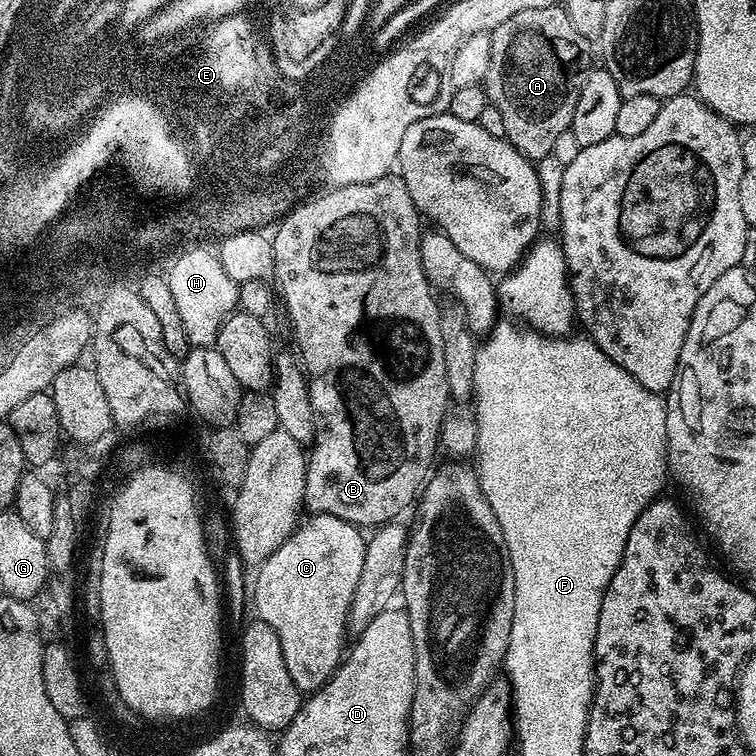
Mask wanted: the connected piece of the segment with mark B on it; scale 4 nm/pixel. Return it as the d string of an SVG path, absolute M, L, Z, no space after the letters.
M390 174L390 184L382 184L382 178L362 182L354 186L342 186L324 190L313 200L297 203L296 207L279 221L276 233L271 233L272 253L274 254L274 284L278 296L288 307L292 328L296 331L296 344L300 347L299 359L306 369L310 402L316 419L316 439L310 445L307 457L306 486L304 487L304 508L309 513L330 514L357 526L372 524L379 526L389 520L403 517L408 507L417 503L418 497L433 471L432 459L438 453L440 427L450 408L448 383L446 382L446 358L442 354L442 326L440 325L441 305L436 305L432 297L433 285L422 270L420 257L421 213L417 212L410 198L410 190L403 176Z

